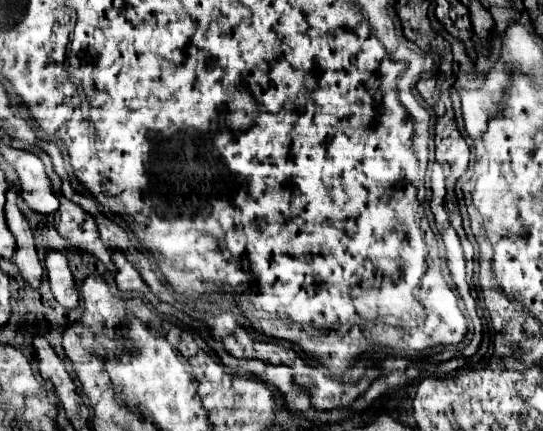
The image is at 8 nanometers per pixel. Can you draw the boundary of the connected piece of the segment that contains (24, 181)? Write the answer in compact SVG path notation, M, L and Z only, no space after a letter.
M14 150L10 164L20 176L20 192L26 204L40 214L54 214L58 210L58 198L52 192L52 182L42 160L32 152Z

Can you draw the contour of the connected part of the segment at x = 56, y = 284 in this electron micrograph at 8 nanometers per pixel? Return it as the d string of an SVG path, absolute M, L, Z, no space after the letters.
M48 250L44 264L46 264L46 270L48 270L48 280L50 280L54 298L64 308L76 308L78 290L76 290L72 272L68 268L66 256L62 252L58 252L58 250Z

